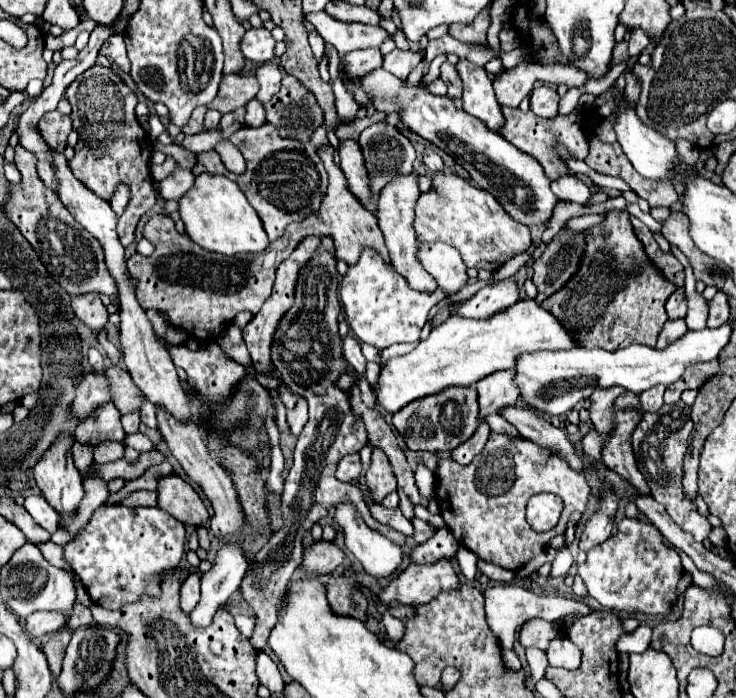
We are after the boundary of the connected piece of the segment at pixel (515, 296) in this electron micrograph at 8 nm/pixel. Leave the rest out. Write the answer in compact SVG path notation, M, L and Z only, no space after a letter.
M509 276L501 282L495 282L491 286L481 288L473 298L469 298L467 302L463 302L455 314L457 316L465 316L465 318L491 318L495 316L499 310L513 306L519 300L519 286L517 286L517 278Z

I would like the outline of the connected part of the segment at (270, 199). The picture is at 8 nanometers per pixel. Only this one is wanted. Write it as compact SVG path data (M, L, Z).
M263 124L259 128L241 128L231 136L231 142L241 150L243 158L247 160L245 174L231 174L223 162L219 160L217 152L203 152L199 154L199 166L195 166L195 174L221 174L231 178L239 184L243 194L247 196L249 204L257 210L263 228L267 230L267 236L271 240L277 240L283 236L285 228L291 222L305 220L307 216L315 214L327 194L327 170L317 154L321 146L329 144L327 130L321 126L311 142L295 142L295 140L283 140L279 134L275 134L275 128L271 124Z

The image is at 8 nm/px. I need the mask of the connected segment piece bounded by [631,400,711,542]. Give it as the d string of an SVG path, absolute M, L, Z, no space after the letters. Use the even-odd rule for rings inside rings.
M681 400L675 404L663 404L657 412L643 412L641 422L633 430L631 446L637 460L637 468L645 476L651 488L651 496L665 506L671 520L683 532L689 532L697 542L703 542L705 538L709 538L711 524L707 518L703 518L697 512L697 506L691 506L691 502L683 498L683 486L681 486L681 478L683 478L681 466L683 466L683 456L687 452L687 440L691 430L693 430L691 408L687 404L683 404Z

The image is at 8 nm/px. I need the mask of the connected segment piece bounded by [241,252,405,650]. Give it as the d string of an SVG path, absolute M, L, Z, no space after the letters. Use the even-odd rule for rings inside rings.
M331 252L313 254L311 260L299 270L295 286L295 304L281 318L271 344L271 360L281 380L303 400L307 400L309 422L297 438L295 464L289 470L283 488L281 510L285 526L277 530L261 548L253 566L247 568L247 574L241 582L241 594L256 616L254 632L249 640L257 650L265 648L267 638L273 626L277 624L279 612L283 610L285 586L291 574L299 568L299 562L303 560L301 540L305 530L319 522L331 506L351 502L369 528L379 530L383 536L399 546L405 544L405 536L402 533L377 522L371 516L369 506L365 504L363 494L357 486L343 484L335 478L337 462L345 454L359 452L363 448L363 442L367 442L363 422L351 410L349 394L337 386L339 376L347 372L347 364L341 350L341 336L337 328L337 318L341 312L341 302L337 296L339 282L341 276L337 272L337 258Z

